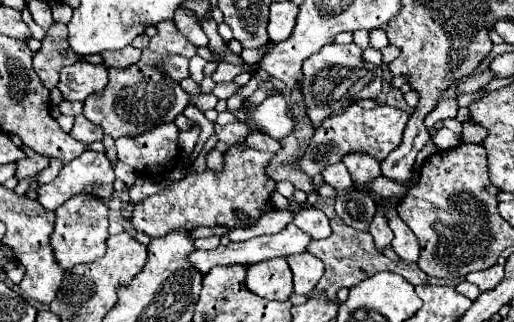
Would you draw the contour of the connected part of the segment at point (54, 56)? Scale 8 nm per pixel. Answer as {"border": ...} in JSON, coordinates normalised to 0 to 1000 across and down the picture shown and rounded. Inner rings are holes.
{"border":[[[107,68],[80,124],[80,155],[64,168],[64,217],[80,242],[84,267],[95,280],[111,267],[115,217],[150,186],[150,174],[138,168],[138,149],[126,118],[130,81],[123,68]]]}

